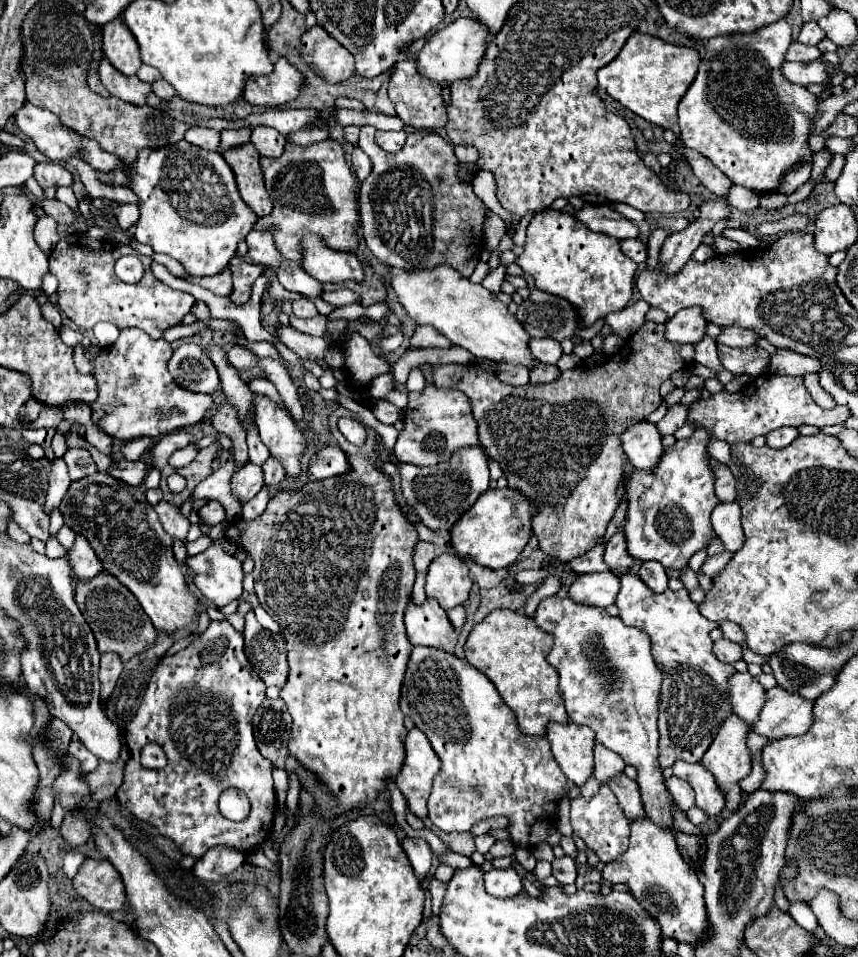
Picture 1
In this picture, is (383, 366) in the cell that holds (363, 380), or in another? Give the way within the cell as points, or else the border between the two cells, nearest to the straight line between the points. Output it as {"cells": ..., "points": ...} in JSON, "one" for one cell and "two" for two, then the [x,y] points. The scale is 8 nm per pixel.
{"cells":"one","points":[[371,370]]}

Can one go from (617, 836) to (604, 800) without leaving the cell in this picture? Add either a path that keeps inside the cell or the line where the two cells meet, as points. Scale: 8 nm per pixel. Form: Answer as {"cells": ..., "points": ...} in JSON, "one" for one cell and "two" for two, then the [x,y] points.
{"cells":"one","points":[[612,838],[594,817]]}

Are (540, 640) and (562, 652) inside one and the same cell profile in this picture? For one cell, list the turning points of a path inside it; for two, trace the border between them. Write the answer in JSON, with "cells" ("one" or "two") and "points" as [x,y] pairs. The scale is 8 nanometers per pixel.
{"cells":"two","points":[[534,616],[535,623],[541,629],[551,632],[553,636],[553,646],[547,655],[547,661],[559,674],[558,686],[564,699],[568,720]]}

